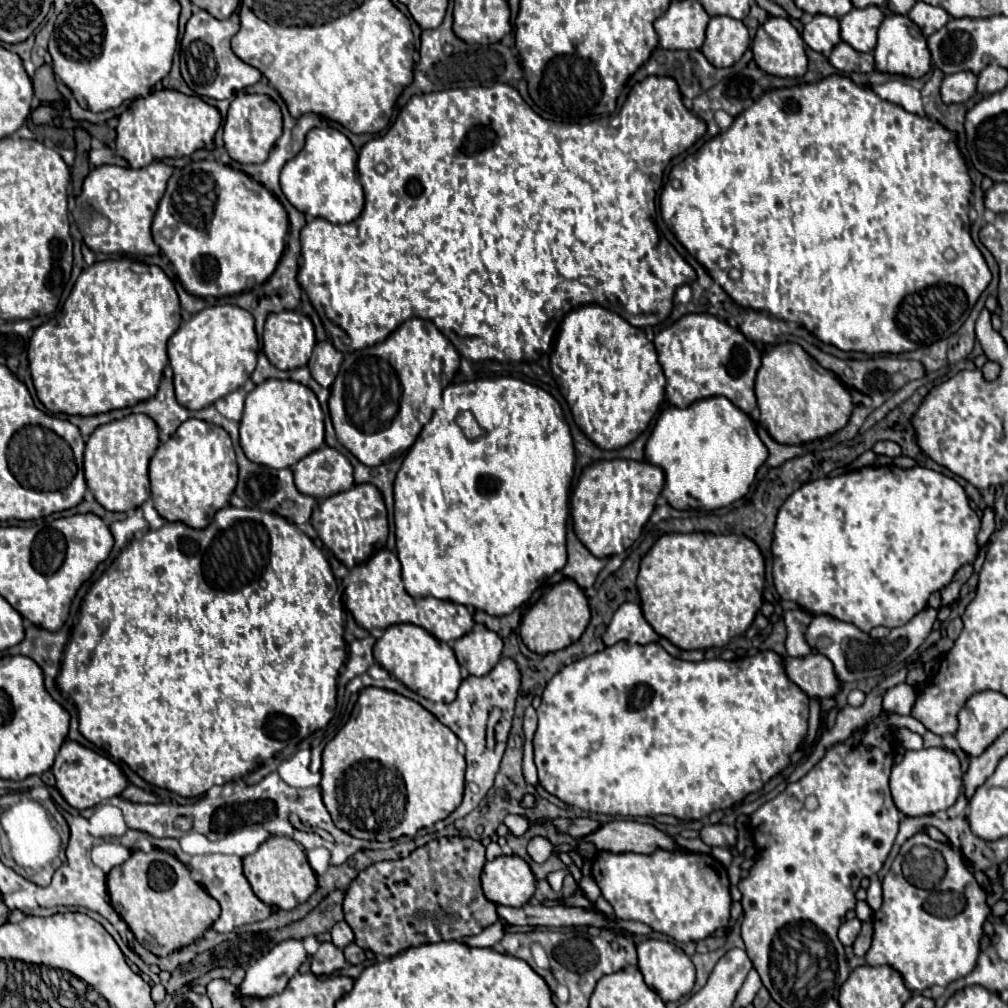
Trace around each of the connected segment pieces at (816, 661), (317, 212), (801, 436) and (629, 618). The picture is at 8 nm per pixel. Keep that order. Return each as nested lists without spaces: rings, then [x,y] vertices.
[[[809,654],[805,658],[783,658],[785,672],[809,698],[831,698],[839,692],[839,682],[833,672],[833,664],[823,654]]]
[[[313,128],[303,150],[281,170],[281,190],[287,200],[309,218],[325,218],[333,224],[353,222],[363,210],[363,188],[357,176],[357,152],[339,130]]]
[[[795,342],[777,344],[763,354],[755,396],[761,410],[761,426],[779,444],[805,444],[825,438],[841,430],[853,412],[853,400],[843,382]]]
[[[635,602],[621,604],[611,620],[611,626],[603,634],[605,646],[613,646],[621,640],[635,642],[635,644],[659,642],[659,634],[647,624],[647,620],[643,618],[641,606]]]

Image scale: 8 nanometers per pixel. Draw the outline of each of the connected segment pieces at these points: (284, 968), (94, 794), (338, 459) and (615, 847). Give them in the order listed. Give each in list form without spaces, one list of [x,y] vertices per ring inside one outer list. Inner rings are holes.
[[[285,940],[277,944],[269,954],[247,968],[243,982],[235,990],[235,998],[245,1004],[253,998],[267,998],[283,992],[305,956],[307,952],[301,940]]]
[[[73,740],[63,742],[63,746],[55,758],[55,764],[53,764],[53,774],[55,774],[57,790],[61,792],[61,796],[69,802],[69,806],[73,806],[77,810],[85,810],[107,798],[119,796],[129,786],[123,770],[115,762],[111,762],[109,758],[105,758],[105,756],[93,752],[91,748],[85,748]]]
[[[323,446],[299,460],[293,474],[299,492],[313,498],[329,498],[355,486],[351,462],[339,450],[329,446]]]
[[[611,820],[599,826],[595,836],[583,836],[581,842],[593,844],[599,852],[641,852],[651,854],[653,850],[675,850],[677,844],[651,824],[635,820]]]

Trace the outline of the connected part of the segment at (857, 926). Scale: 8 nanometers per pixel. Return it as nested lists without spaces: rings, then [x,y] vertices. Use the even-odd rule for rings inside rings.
[[[857,918],[843,922],[841,928],[839,928],[839,940],[841,940],[845,946],[853,946],[859,930],[861,930],[861,922],[859,922]]]

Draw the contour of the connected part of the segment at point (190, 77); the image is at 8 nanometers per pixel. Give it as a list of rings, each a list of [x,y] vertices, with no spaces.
[[[195,10],[189,18],[181,40],[181,76],[195,94],[213,100],[232,101],[236,92],[261,80],[261,72],[239,60],[229,46],[229,40],[237,34],[237,30],[237,22],[217,20],[205,10]]]

